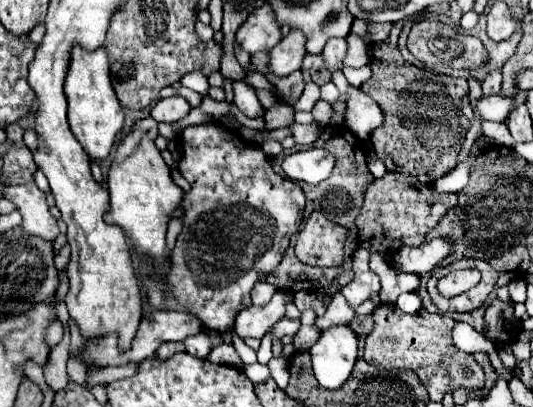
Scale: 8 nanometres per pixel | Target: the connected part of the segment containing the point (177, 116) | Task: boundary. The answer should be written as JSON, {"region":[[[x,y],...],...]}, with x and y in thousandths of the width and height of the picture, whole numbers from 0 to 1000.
{"region":[[[328,231],[321,241],[310,241],[310,246],[298,246],[287,270],[283,270],[283,285],[295,295],[295,300],[332,300],[340,295],[343,285],[351,285],[358,270],[358,256],[340,236],[340,231]]]}

